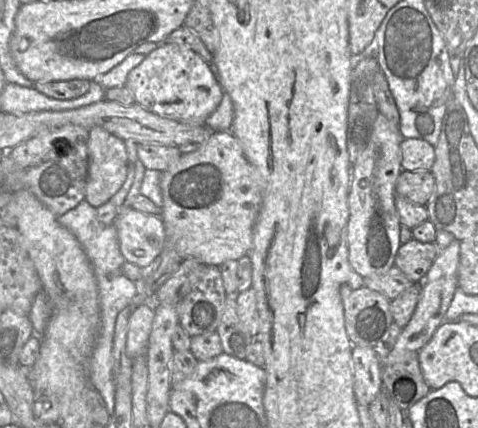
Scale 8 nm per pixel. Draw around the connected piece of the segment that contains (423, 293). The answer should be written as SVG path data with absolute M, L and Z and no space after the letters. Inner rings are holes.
M454 239L451 244L443 249L438 249L438 254L428 270L424 281L422 283L415 283L420 285L420 296L414 313L408 322L408 324L402 329L394 346L390 349L385 357L387 363L400 362L406 353L410 351L417 351L425 346L425 344L431 339L436 329L445 321L445 314L450 306L452 298L456 289L458 288L457 269L460 257L460 244L461 241Z

